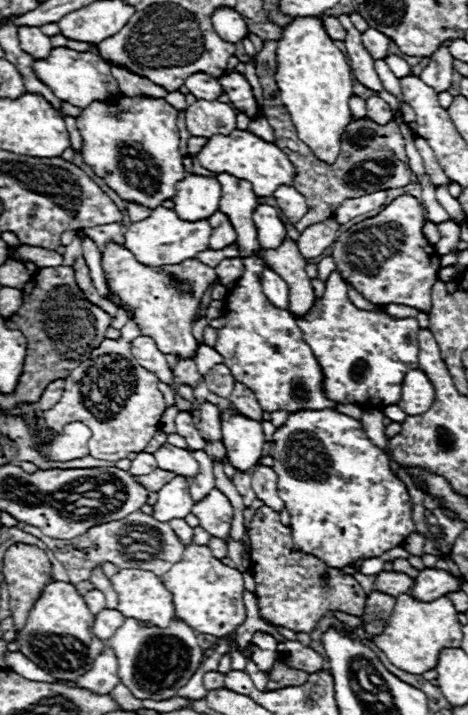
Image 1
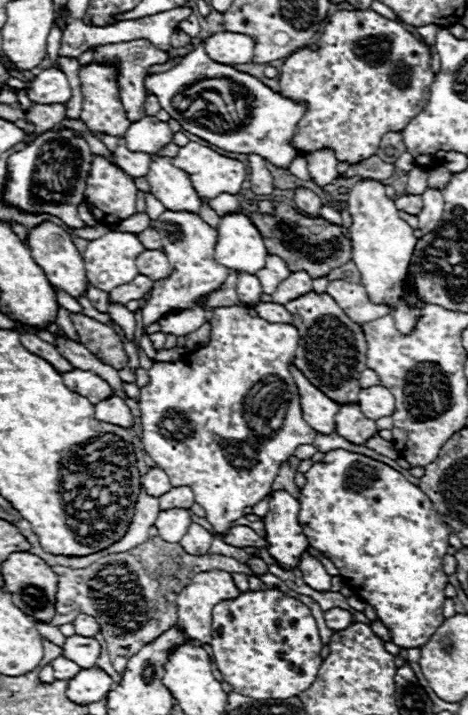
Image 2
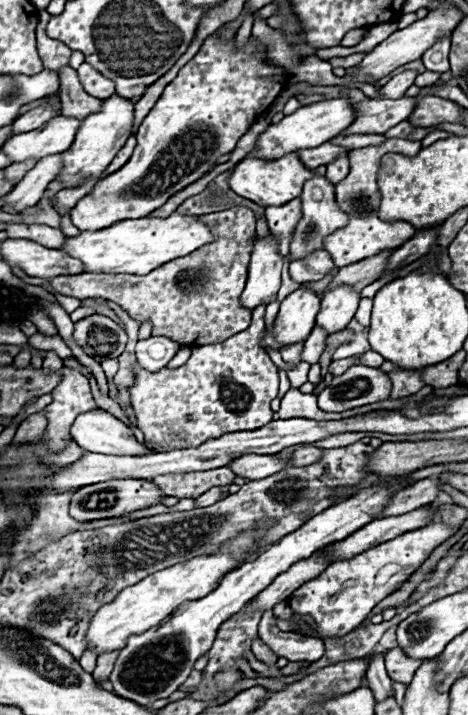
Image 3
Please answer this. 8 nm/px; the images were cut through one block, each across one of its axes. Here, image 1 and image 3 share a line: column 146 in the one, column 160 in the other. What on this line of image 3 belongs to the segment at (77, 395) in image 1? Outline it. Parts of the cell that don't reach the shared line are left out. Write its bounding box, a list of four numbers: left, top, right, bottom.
[130,306,280,450]

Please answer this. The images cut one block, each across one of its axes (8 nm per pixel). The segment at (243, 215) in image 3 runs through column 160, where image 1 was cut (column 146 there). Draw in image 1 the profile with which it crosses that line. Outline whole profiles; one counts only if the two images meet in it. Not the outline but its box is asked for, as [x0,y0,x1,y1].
[102,242,216,360]

